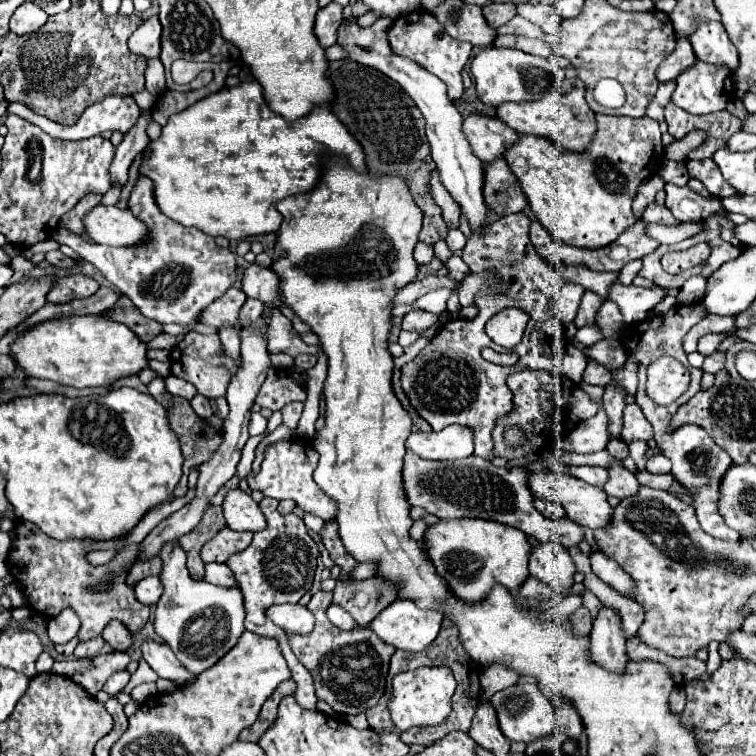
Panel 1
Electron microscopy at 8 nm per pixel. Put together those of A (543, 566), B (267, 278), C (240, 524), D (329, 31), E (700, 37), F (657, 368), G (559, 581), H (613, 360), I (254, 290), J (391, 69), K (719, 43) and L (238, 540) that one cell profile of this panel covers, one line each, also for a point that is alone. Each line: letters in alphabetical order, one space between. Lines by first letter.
A G
B I
C
D
E K
F
H
J
L

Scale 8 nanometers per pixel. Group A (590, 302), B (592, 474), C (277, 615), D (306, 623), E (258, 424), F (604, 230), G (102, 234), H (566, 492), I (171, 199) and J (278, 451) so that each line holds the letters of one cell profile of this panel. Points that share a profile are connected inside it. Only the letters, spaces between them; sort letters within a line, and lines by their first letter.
A
B
C D
E
F
G
H
I
J

